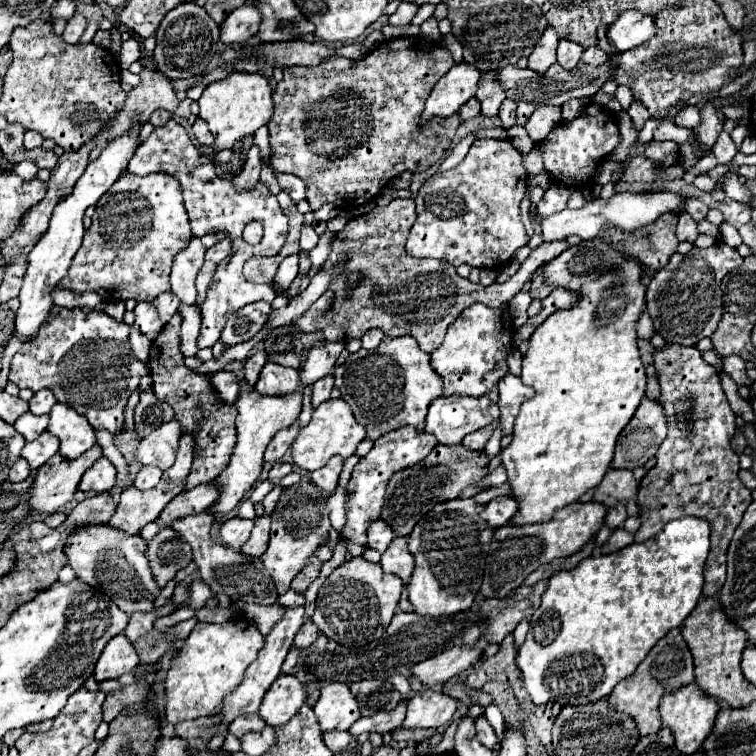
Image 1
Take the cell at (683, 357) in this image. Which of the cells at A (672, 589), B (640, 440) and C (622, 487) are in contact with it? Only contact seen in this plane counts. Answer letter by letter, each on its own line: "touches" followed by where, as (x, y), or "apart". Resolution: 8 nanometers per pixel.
A: touches (710, 540)
B: touches (666, 425)
C: touches (638, 489)

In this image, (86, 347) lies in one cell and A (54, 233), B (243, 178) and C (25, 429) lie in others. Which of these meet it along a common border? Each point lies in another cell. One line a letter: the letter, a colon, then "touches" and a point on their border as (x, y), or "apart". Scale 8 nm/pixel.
A: touches (40, 325)
B: apart
C: apart

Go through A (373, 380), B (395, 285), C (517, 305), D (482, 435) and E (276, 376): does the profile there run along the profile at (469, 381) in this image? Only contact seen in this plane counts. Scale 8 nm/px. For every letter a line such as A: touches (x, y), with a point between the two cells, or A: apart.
A: touches (437, 373)
B: touches (459, 315)
C: touches (511, 317)
D: apart
E: apart

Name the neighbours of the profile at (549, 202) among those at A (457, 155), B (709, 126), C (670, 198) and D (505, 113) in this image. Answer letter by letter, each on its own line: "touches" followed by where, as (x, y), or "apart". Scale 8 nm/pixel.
A: apart
B: apart
C: touches (555, 213)
D: apart

